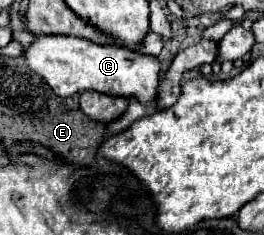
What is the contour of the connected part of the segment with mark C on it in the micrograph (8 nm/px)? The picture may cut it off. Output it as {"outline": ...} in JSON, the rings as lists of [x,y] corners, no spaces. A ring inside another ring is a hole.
{"outline":[[[46,34],[36,36],[30,46],[24,48],[22,54],[26,66],[42,76],[46,84],[54,90],[56,96],[68,98],[76,92],[102,92],[110,96],[134,96],[142,104],[154,102],[160,64],[154,56],[146,56],[140,52],[132,52],[114,44],[94,44],[84,38],[62,36],[62,34]]]}

